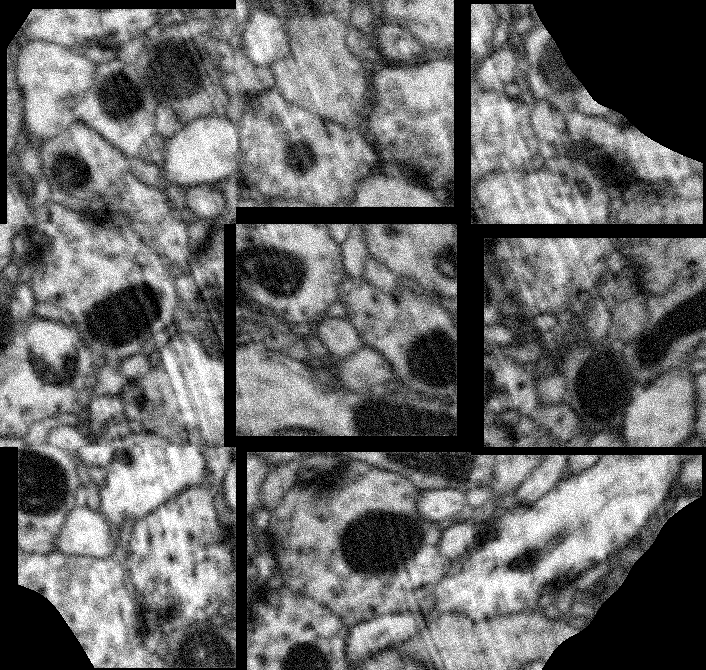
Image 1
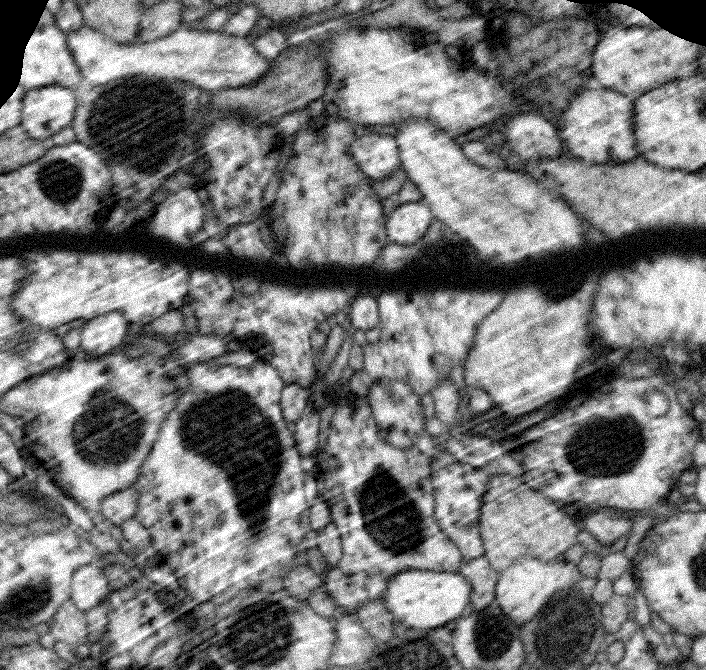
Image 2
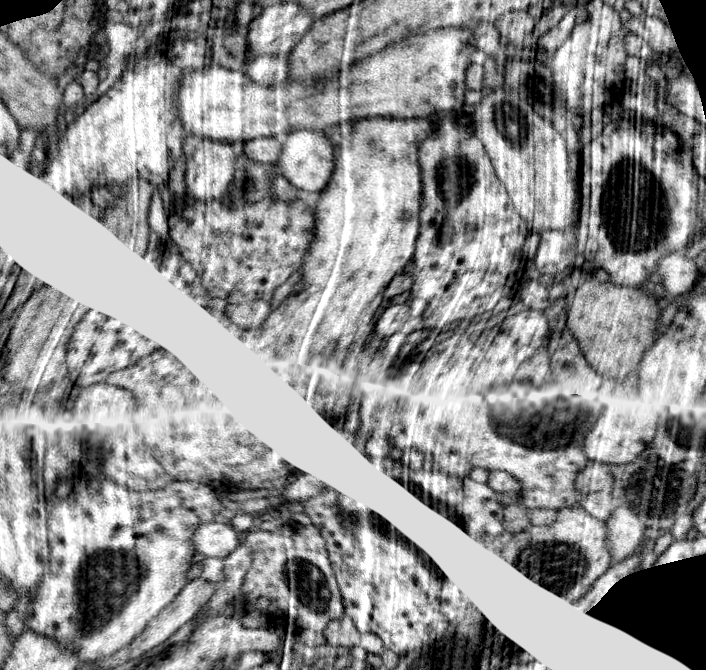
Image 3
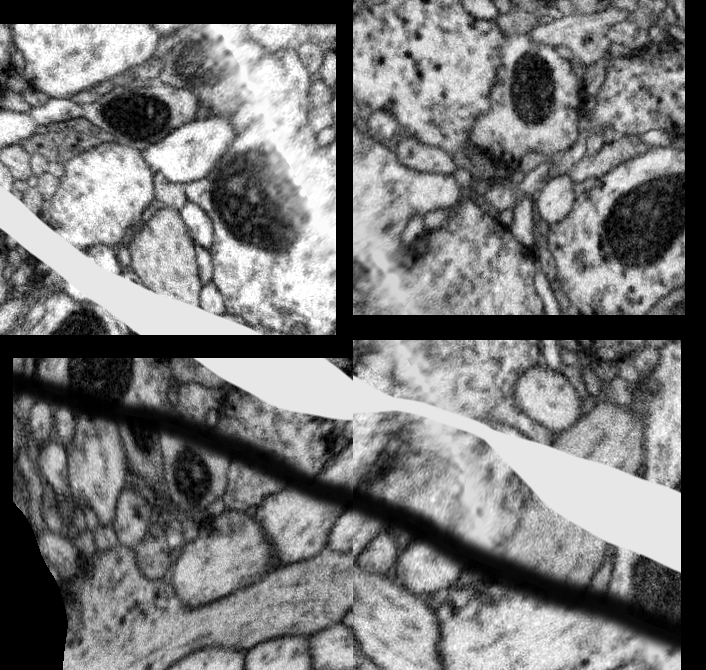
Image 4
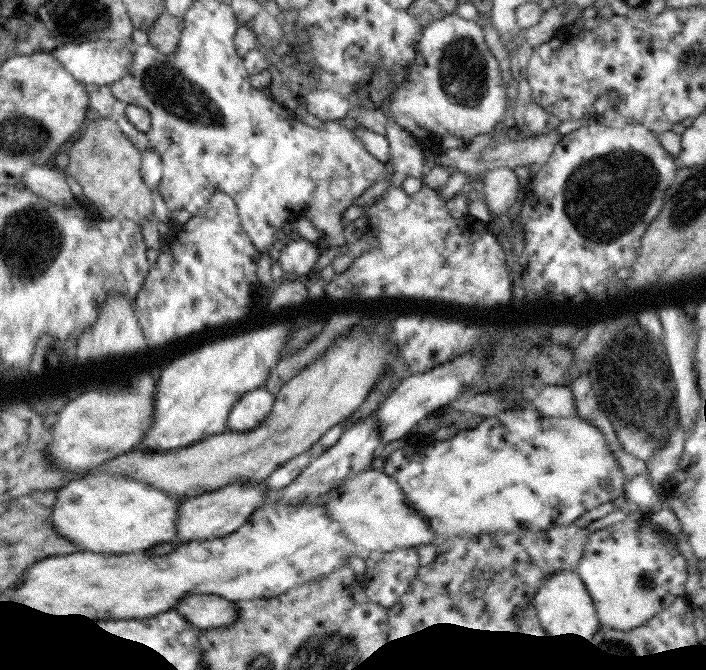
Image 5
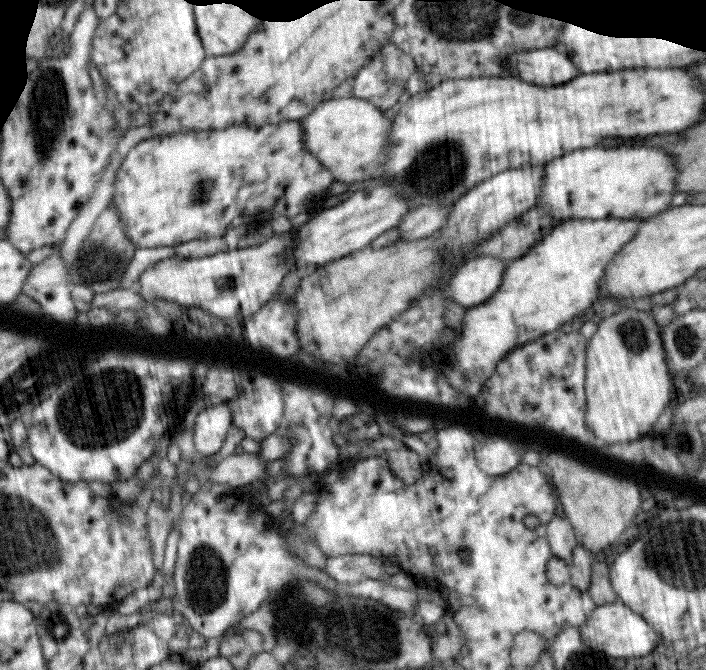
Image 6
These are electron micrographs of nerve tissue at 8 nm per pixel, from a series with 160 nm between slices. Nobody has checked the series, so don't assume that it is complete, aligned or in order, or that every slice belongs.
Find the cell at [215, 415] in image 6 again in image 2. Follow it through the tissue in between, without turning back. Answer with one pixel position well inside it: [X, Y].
[102, 333]

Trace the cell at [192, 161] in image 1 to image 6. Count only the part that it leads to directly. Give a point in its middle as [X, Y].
[615, 630]

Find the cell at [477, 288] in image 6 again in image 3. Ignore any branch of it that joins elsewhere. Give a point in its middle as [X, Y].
[304, 161]

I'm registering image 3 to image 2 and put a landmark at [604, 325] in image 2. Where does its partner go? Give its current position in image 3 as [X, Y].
[558, 141]

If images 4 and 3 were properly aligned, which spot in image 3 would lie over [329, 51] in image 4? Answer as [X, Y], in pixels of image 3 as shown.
[527, 531]

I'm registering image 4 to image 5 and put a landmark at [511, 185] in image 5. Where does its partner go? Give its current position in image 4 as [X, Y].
[557, 205]

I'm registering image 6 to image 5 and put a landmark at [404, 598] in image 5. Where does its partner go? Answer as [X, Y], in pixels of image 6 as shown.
[372, 53]

